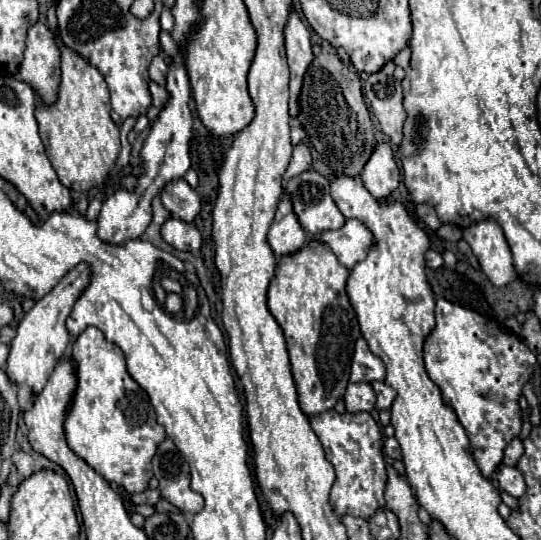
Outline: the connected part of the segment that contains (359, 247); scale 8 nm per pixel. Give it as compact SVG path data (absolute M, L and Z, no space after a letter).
M347 220L343 228L325 230L309 240L327 244L345 268L353 268L357 262L361 262L367 256L367 250L373 246L371 232L359 220Z

